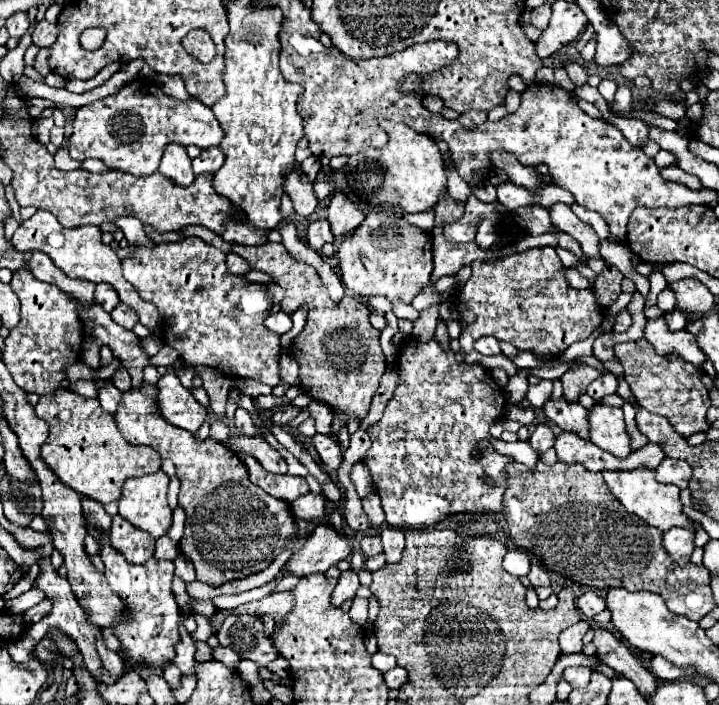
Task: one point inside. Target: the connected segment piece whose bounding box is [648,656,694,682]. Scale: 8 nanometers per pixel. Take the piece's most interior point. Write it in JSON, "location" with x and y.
{"location":[661,667]}

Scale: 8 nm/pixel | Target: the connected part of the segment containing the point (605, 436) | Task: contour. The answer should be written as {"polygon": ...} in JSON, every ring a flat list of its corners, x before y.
{"polygon":[[596,404,590,410,590,442,598,448,616,454,618,458,626,458,632,452,632,440,626,432,622,408,612,408,604,404]]}

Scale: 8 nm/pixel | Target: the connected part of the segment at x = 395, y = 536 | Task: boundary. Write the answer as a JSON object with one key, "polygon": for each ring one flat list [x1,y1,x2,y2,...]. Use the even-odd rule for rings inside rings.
{"polygon":[[384,528,380,532,382,544,384,544,384,554,388,562,398,562,402,558,402,550,404,550,404,532,396,530,396,528]]}

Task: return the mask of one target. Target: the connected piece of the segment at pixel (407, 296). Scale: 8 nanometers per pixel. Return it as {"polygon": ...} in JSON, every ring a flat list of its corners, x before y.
{"polygon":[[370,212,364,222,342,240,338,246,338,260,340,260,340,270,342,270,342,282,346,290,358,296,384,296,390,302,392,300,402,300,404,304,410,304,414,296,430,282,432,274,432,240,426,232,408,226,402,222,400,216,394,212]]}

